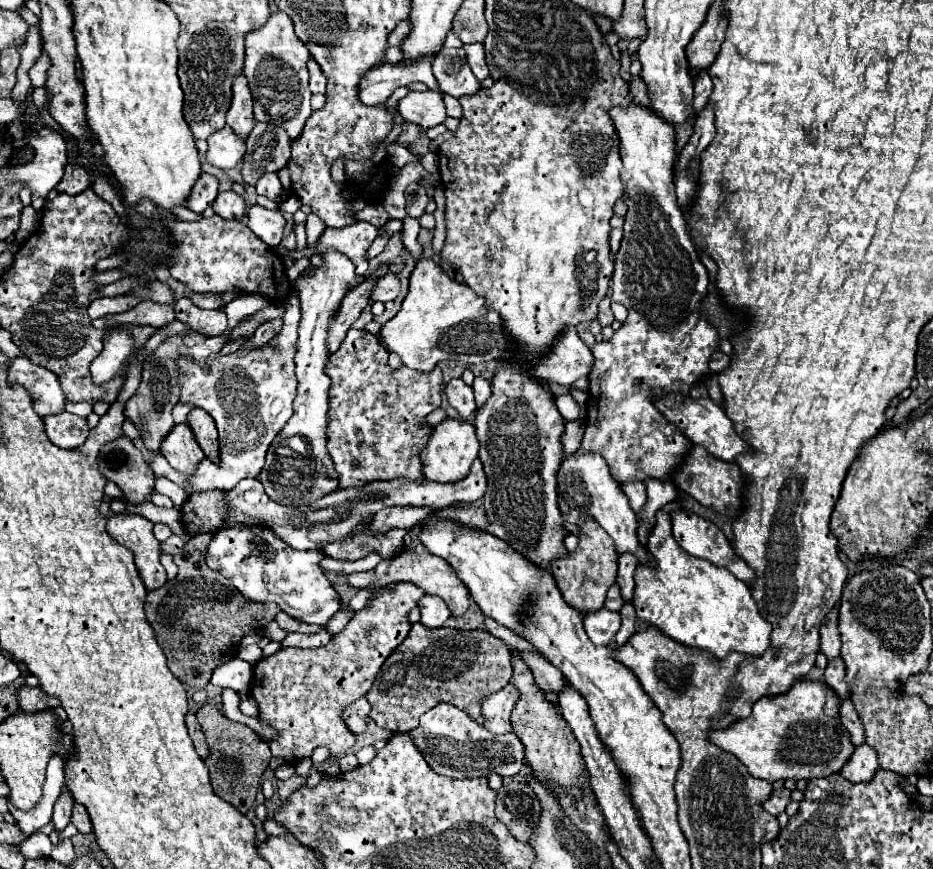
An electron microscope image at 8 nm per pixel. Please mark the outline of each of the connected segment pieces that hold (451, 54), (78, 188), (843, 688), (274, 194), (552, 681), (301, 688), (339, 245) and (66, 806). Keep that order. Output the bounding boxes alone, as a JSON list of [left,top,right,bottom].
[[432,48,480,98],[56,164,90,196],[824,658,850,698],[256,172,284,206],[518,652,566,692],[250,582,424,760],[318,222,378,276],[50,783,72,844]]

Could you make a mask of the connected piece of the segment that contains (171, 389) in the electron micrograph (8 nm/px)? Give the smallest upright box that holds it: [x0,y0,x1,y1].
[124,330,232,454]

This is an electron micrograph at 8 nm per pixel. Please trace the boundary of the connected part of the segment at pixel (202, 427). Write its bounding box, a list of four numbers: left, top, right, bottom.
[186,408,218,460]

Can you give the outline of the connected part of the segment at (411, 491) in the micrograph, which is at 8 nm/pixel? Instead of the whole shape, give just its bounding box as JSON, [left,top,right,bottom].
[220,458,486,550]

